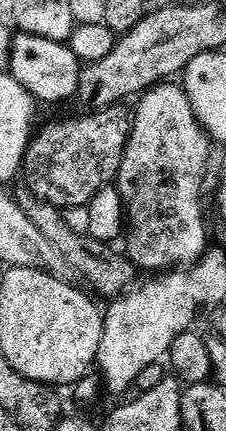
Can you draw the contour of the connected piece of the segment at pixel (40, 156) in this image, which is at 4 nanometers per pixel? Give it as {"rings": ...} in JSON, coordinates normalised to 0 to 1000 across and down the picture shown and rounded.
{"rings":[[[447,258],[465,262],[429,262],[416,271],[323,271],[310,281],[252,281],[239,290],[217,290],[204,299],[159,302],[155,316],[133,325],[128,336],[115,341],[106,385],[102,385],[102,415],[111,411],[106,436],[124,445],[142,448],[146,455],[168,457],[190,471],[226,471],[248,485],[274,490],[301,490],[314,485],[350,485],[389,478],[447,439],[478,432],[487,422],[518,408],[518,390],[535,385],[535,360],[553,353],[553,320],[562,316],[558,302],[535,302],[535,290],[496,271],[496,260]]]}

